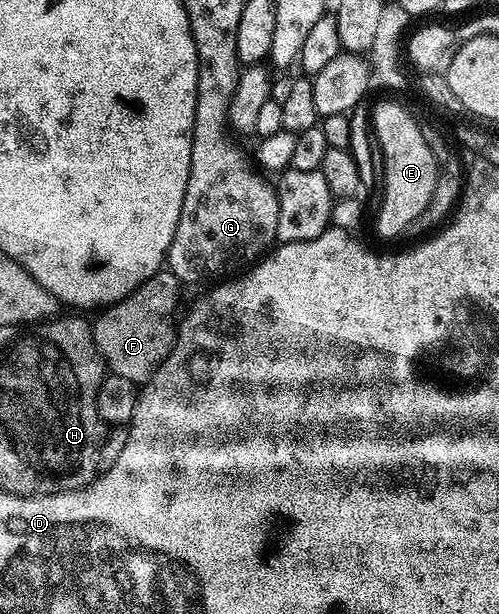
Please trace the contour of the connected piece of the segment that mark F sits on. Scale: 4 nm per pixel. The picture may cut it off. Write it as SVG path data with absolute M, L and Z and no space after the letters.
M159 271L147 279L139 289L132 291L122 301L117 301L116 304L103 308L95 316L99 317L93 318L94 342L105 368L110 373L124 375L124 379L132 379L135 383L145 383L157 371L160 363L164 363L164 359L172 351L176 336L174 312L178 309L178 288L180 288L180 282L175 273Z

